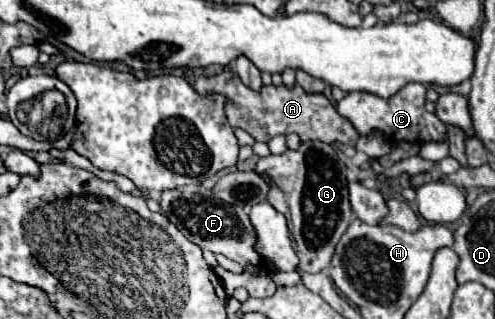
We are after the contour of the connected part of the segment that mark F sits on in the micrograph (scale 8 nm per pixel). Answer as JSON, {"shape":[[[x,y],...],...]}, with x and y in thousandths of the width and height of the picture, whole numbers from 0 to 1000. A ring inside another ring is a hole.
{"shape":[[[356,592],[327,605],[323,649],[327,649],[327,668],[335,668],[335,680],[372,730],[372,743],[384,749],[388,762],[396,762],[400,774],[420,781],[432,799],[444,793],[444,799],[485,824],[505,856],[525,856],[525,850],[545,856],[545,868],[562,893],[590,900],[590,893],[606,887],[602,856],[570,856],[570,850],[525,843],[525,799],[517,799],[517,787],[509,787],[509,762],[517,762],[517,724],[509,724],[509,699],[505,699],[501,674],[489,649],[444,636],[444,624],[428,624],[428,611],[420,611],[420,599],[364,605]]]}

